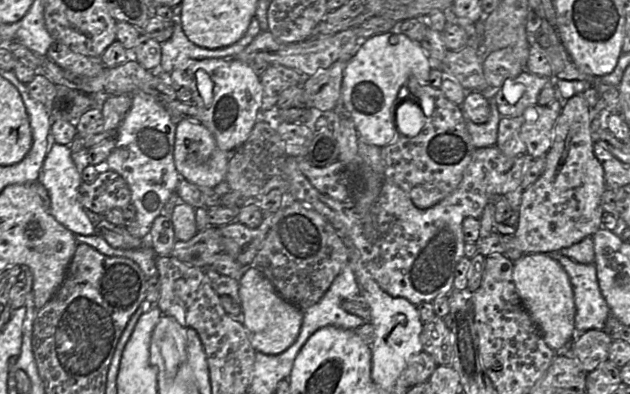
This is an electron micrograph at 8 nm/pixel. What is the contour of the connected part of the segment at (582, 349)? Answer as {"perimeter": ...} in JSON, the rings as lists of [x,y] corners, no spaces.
{"perimeter":[[[590,329],[575,334],[575,338],[569,344],[569,354],[577,360],[586,373],[589,373],[600,363],[608,360],[612,342],[613,340],[603,330]]]}

